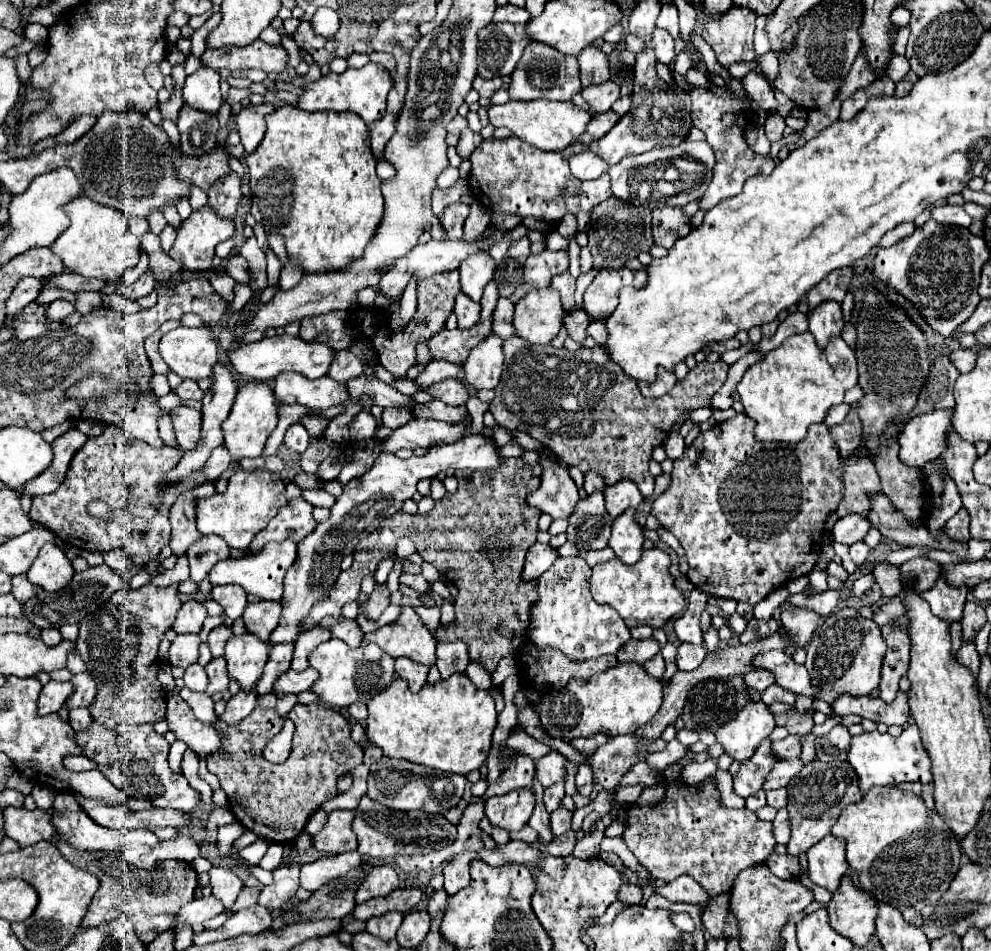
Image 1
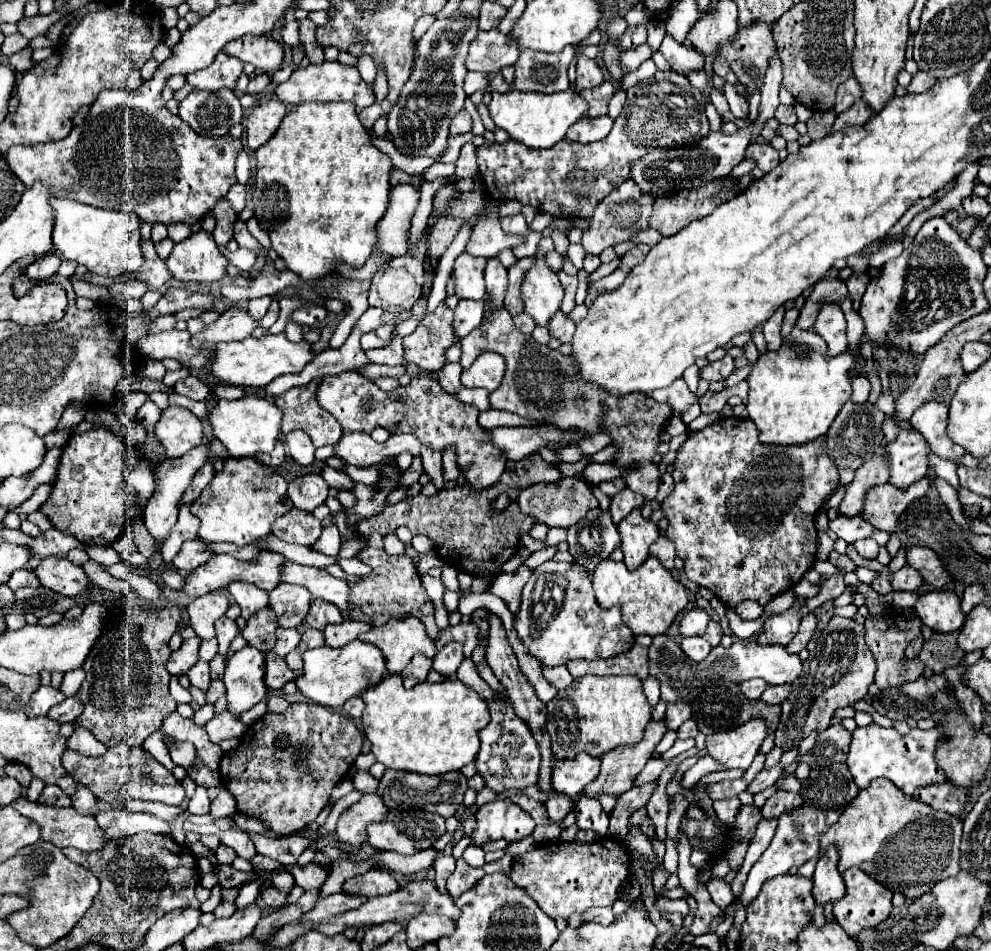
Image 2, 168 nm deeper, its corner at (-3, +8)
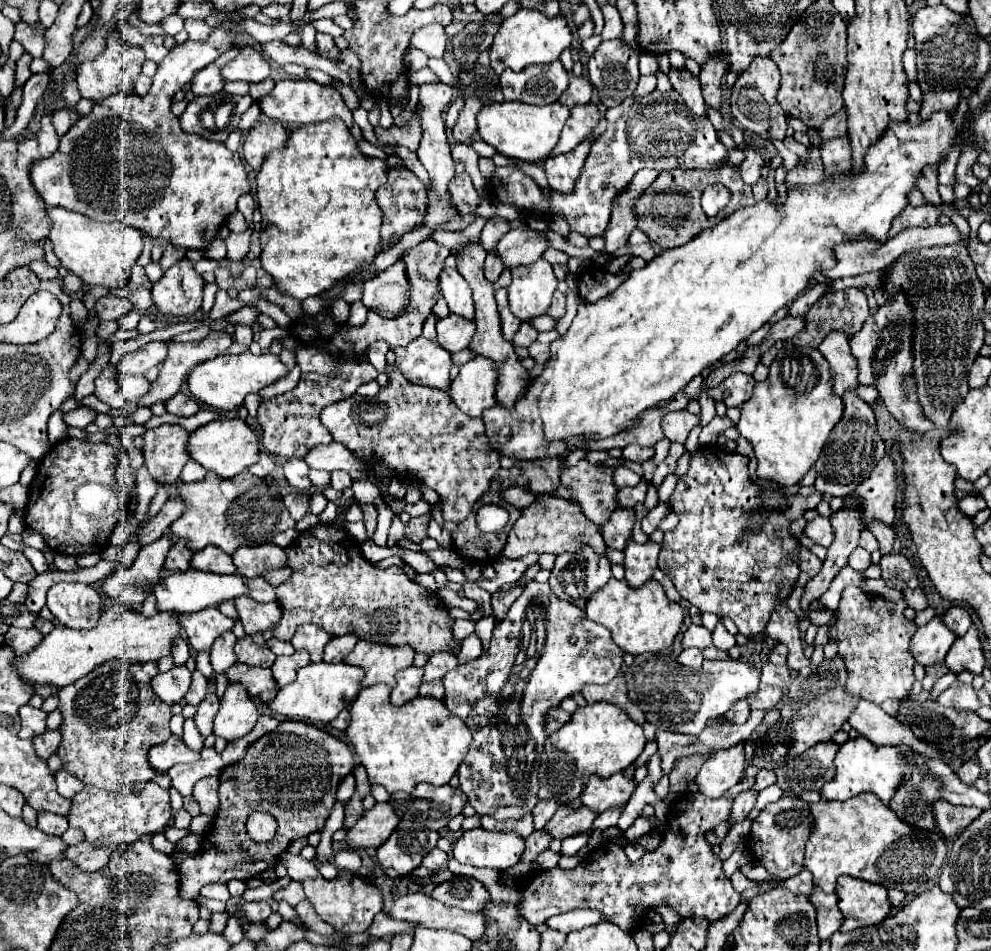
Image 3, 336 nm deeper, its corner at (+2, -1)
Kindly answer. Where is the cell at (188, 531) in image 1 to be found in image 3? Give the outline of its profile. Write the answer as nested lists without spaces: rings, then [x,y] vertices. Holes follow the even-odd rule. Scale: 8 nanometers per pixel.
[[[178,540],[170,548],[170,552],[164,560],[164,570],[168,570],[168,572],[186,572],[190,558],[192,558],[192,550],[188,550],[184,540]]]

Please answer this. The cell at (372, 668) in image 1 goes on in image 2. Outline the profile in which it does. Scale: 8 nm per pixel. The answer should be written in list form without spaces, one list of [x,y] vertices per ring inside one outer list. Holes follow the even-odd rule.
[[[353,641],[345,647],[317,647],[303,653],[303,673],[295,679],[297,691],[309,701],[323,707],[343,707],[343,703],[351,697],[361,695],[365,689],[377,685],[385,677],[385,657],[375,645],[367,645],[363,641]]]

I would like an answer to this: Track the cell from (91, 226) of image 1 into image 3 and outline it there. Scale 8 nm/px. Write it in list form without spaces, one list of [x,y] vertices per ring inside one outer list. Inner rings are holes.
[[[48,208],[48,218],[52,220],[52,228],[48,240],[52,242],[54,254],[62,262],[66,270],[76,274],[88,286],[106,286],[120,288],[130,278],[130,268],[136,264],[142,252],[142,232],[122,224],[122,222],[96,222],[82,214],[76,214],[66,208]]]

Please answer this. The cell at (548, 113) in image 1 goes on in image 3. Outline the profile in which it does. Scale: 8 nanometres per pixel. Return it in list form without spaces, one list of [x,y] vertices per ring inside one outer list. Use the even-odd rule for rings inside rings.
[[[492,102],[486,104],[478,112],[478,134],[484,142],[494,146],[500,154],[520,158],[526,162],[540,162],[544,160],[560,140],[560,132],[564,122],[568,120],[570,110],[560,102],[548,106],[532,106],[520,102]]]

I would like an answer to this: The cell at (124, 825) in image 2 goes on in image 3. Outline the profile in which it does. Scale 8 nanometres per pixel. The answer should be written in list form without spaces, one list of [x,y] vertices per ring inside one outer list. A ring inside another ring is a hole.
[[[84,840],[76,846],[70,846],[64,856],[68,860],[72,860],[80,870],[94,872],[94,870],[104,868],[108,864],[110,854],[116,850],[118,850],[118,846],[92,846],[92,842]]]

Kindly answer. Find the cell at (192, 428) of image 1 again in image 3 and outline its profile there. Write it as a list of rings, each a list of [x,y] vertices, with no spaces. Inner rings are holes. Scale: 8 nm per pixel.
[[[162,424],[144,434],[144,466],[160,484],[174,484],[190,460],[186,450],[190,434],[176,424]]]

